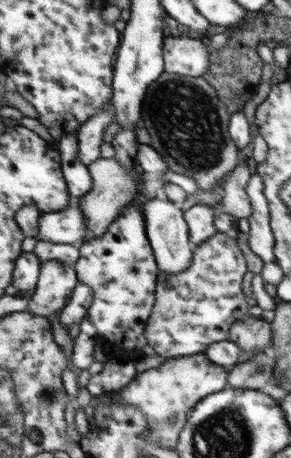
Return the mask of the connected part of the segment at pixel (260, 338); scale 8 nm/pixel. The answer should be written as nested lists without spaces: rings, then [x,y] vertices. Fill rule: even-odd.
[[[245,317],[233,323],[231,335],[228,340],[239,345],[239,348],[243,349],[243,351],[250,352],[251,357],[255,357],[255,355],[263,352],[265,345],[272,340],[272,334],[271,323],[267,322],[263,317]]]

